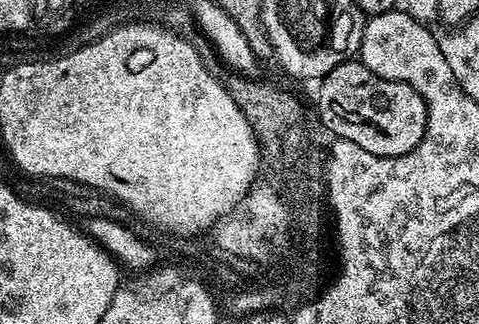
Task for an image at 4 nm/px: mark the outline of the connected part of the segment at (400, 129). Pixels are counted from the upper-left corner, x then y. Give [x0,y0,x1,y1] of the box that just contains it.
[316,59,426,157]

